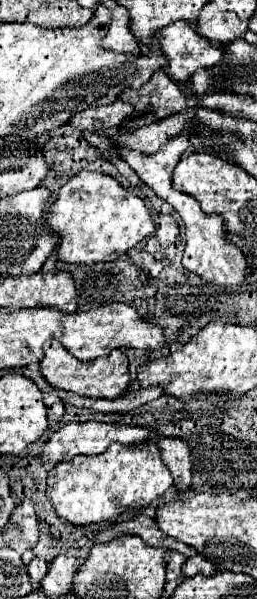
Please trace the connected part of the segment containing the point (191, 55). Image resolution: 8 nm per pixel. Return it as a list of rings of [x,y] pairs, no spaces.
[[[175,22],[171,26],[165,26],[161,32],[159,32],[159,40],[161,40],[161,48],[163,48],[163,54],[167,56],[169,64],[167,64],[167,70],[171,74],[171,78],[175,82],[181,82],[187,84],[189,88],[189,80],[191,74],[199,68],[209,68],[213,64],[217,64],[221,58],[223,58],[223,50],[217,48],[217,46],[211,46],[203,36],[199,36],[193,26],[185,24],[185,22]]]

